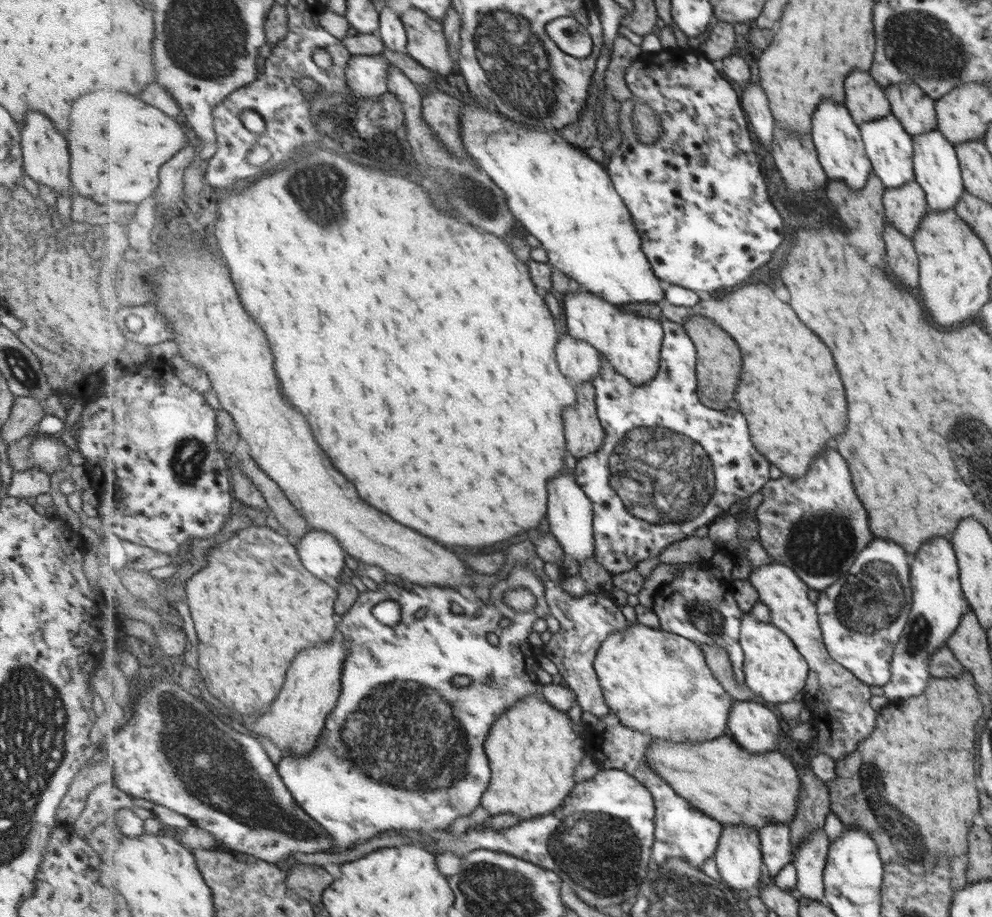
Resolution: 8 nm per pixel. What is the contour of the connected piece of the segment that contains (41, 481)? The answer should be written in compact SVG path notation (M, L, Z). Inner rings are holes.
M38 468L15 471L11 475L6 495L10 497L35 497L50 492L49 475Z

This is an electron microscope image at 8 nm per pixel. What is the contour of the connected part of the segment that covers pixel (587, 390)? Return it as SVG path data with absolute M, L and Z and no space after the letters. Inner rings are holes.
M584 382L576 391L577 406L565 408L567 448L577 460L593 455L604 446L606 432L596 406L596 388Z

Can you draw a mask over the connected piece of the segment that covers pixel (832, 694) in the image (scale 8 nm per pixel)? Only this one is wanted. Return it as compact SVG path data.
M775 562L753 569L749 581L758 592L759 600L769 606L768 624L775 625L787 634L792 644L801 648L801 656L809 660L809 688L805 688L803 699L816 731L810 742L815 744L813 750L816 754L830 756L834 761L856 751L858 744L873 732L878 711L873 710L867 702L871 694L864 682L828 655L824 642L821 642L823 634L819 632L820 626L817 626L819 614L815 614L815 606L807 598L807 585L794 569Z

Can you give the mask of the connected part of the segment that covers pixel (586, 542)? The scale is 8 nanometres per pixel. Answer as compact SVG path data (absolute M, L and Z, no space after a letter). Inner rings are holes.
M566 468L561 476L557 476L557 480L553 480L553 488L549 488L547 516L550 531L559 539L566 554L579 564L595 556L594 504L577 482L574 473Z

